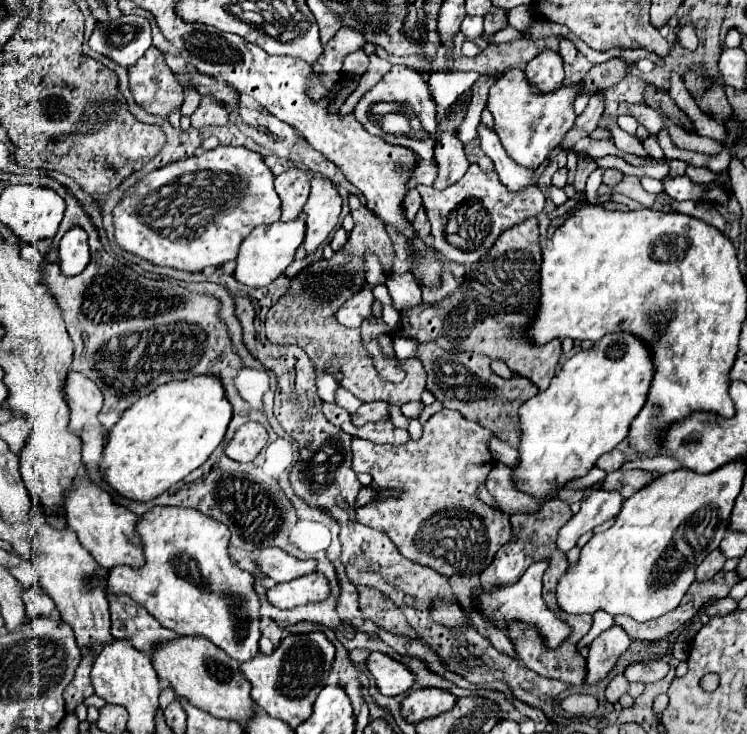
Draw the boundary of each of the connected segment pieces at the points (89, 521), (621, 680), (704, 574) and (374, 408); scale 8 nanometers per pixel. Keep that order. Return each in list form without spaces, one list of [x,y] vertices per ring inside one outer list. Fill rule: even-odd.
[[[86,468],[80,470],[76,478],[76,490],[66,494],[66,516],[70,528],[78,534],[80,544],[96,558],[96,562],[102,568],[116,568],[116,566],[132,566],[140,568],[144,564],[144,552],[142,552],[142,540],[136,534],[136,522],[138,516],[132,514],[124,506],[116,506],[112,496],[96,486],[92,486],[86,478]]]
[[[618,674],[606,688],[606,700],[616,704],[626,692],[628,692],[628,680],[624,678],[624,674]]]
[[[714,550],[714,552],[708,554],[708,558],[698,566],[696,578],[698,578],[698,580],[710,580],[716,572],[722,570],[724,562],[726,562],[726,556],[724,556],[720,550]]]
[[[368,402],[368,404],[362,404],[358,408],[356,414],[350,416],[352,422],[356,426],[362,426],[366,422],[376,422],[376,420],[388,420],[390,414],[388,414],[388,404],[384,402]]]

